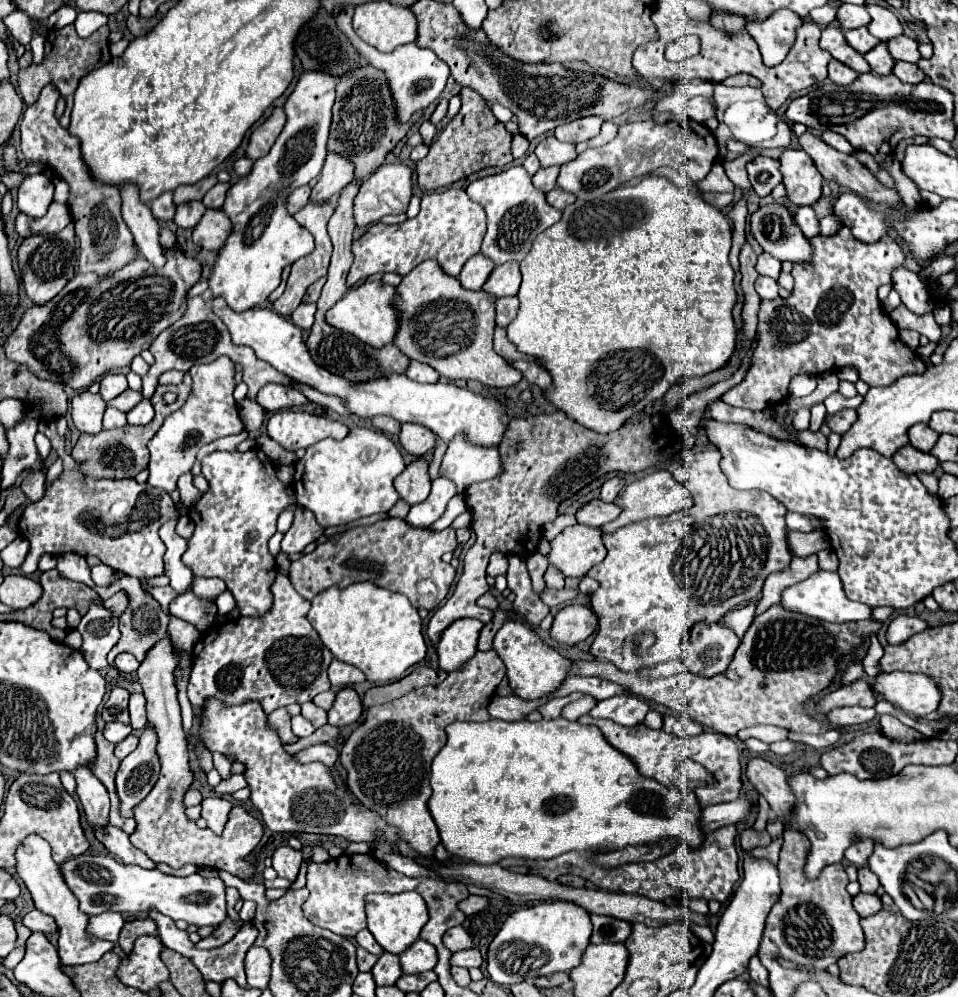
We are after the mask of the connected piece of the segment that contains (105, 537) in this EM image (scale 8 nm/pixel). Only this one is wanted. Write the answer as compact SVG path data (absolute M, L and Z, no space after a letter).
M64 454L62 460L64 472L60 474L60 478L54 480L50 488L46 488L42 500L28 504L18 520L18 534L30 542L30 552L20 566L22 572L32 574L38 568L38 558L42 554L60 556L66 552L74 552L80 556L98 556L104 564L136 578L150 578L162 574L164 544L158 536L158 530L164 522L174 520L174 516L178 516L170 494L158 488L150 488L148 484L138 484L136 480L94 480L76 472L76 462L72 460L72 456Z

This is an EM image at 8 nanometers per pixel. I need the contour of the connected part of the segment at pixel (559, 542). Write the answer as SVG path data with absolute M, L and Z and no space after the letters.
M574 524L564 528L552 542L546 560L566 578L582 578L592 566L602 562L606 546L600 528Z

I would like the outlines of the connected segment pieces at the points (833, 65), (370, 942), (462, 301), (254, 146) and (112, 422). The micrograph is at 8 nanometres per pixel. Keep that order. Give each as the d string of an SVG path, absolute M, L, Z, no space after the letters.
M830 60L830 64L828 64L828 78L834 84L850 84L850 82L856 80L856 76L858 76L858 72L848 68L846 64L842 64L838 60Z
M360 930L358 934L356 934L356 944L358 946L362 946L364 950L368 950L370 954L374 954L374 956L380 956L384 950L382 950L382 946L374 940L374 936L370 934L370 930Z
M426 260L402 276L396 292L400 330L394 344L410 360L426 362L450 380L478 380L494 388L512 386L522 380L522 372L492 348L496 328L496 298L492 294L484 290L464 290L460 282L446 276L434 260Z
M274 108L272 114L264 120L264 124L260 124L250 134L250 140L248 140L248 146L246 146L246 156L250 160L258 160L258 158L266 156L266 152L270 150L270 146L274 144L278 134L282 132L284 122L286 122L284 110L282 108Z
M106 408L104 412L104 430L110 430L110 428L120 428L126 424L126 414L124 412L118 412L116 408Z

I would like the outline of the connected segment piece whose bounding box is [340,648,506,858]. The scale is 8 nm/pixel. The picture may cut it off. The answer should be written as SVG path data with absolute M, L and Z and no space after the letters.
M496 650L488 652L476 652L474 658L466 662L466 666L460 672L448 674L444 682L438 686L426 686L416 688L408 692L406 696L374 706L368 710L364 724L360 724L352 736L346 740L346 744L340 750L340 762L348 772L348 786L350 792L372 812L376 812L388 826L398 830L398 838L404 840L412 850L420 852L424 858L434 856L434 848L440 844L438 828L430 816L428 800L432 796L430 792L430 766L434 756L444 748L446 744L446 732L444 728L456 720L468 720L468 722L486 722L490 720L490 714L486 706L492 700L492 694L496 686L502 682L506 674L506 668L496 654Z

